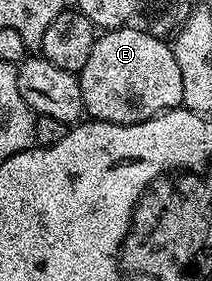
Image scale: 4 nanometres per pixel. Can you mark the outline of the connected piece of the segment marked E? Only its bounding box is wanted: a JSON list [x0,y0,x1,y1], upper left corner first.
[78,28,184,125]

